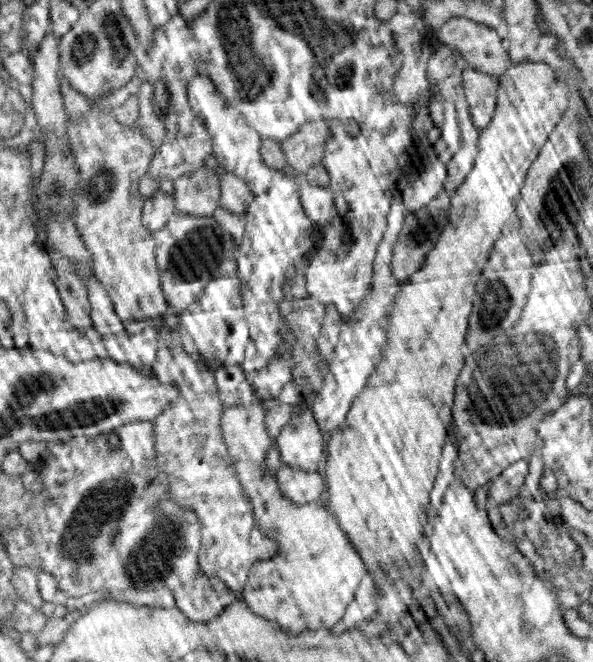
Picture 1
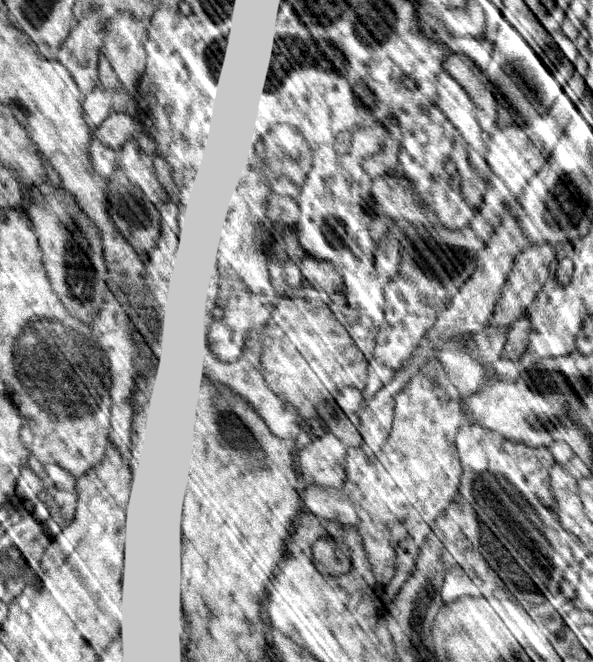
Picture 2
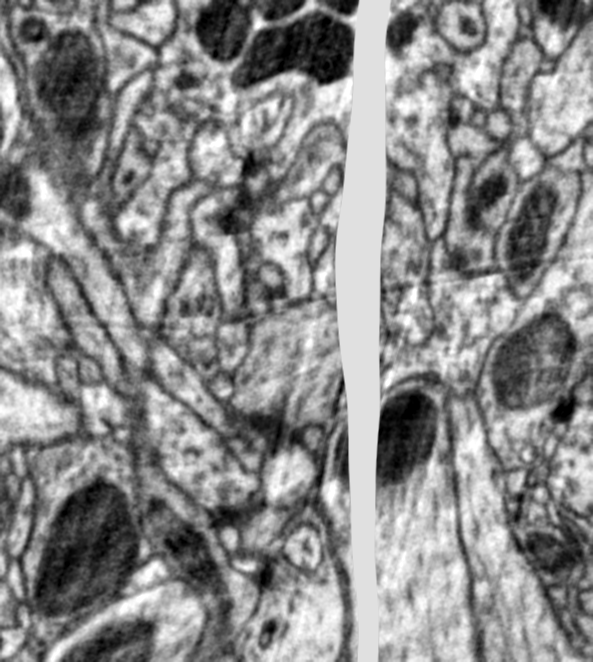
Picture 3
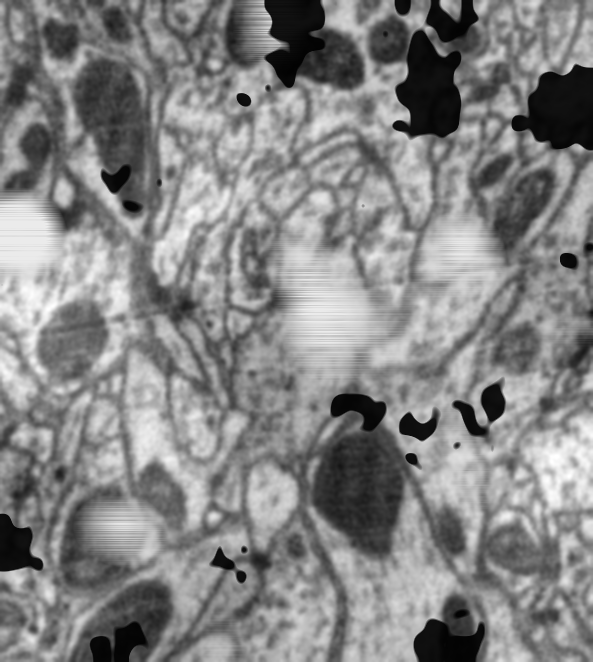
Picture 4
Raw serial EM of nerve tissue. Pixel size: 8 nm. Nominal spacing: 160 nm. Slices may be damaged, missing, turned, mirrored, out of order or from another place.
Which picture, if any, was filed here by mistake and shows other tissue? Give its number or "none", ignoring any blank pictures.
none

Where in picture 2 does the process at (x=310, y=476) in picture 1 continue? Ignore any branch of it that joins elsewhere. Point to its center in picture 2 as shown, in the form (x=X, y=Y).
(x=330, y=503)

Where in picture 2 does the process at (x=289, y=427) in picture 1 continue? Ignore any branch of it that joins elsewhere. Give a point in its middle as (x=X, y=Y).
(x=323, y=463)

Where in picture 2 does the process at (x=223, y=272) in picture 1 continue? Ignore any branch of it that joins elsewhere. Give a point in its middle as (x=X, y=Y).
(x=440, y=262)

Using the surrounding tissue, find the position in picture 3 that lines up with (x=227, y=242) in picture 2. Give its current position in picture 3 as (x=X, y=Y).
(x=406, y=247)

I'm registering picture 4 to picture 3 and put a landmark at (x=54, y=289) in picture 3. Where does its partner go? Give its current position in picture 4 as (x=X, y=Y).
(x=102, y=286)

